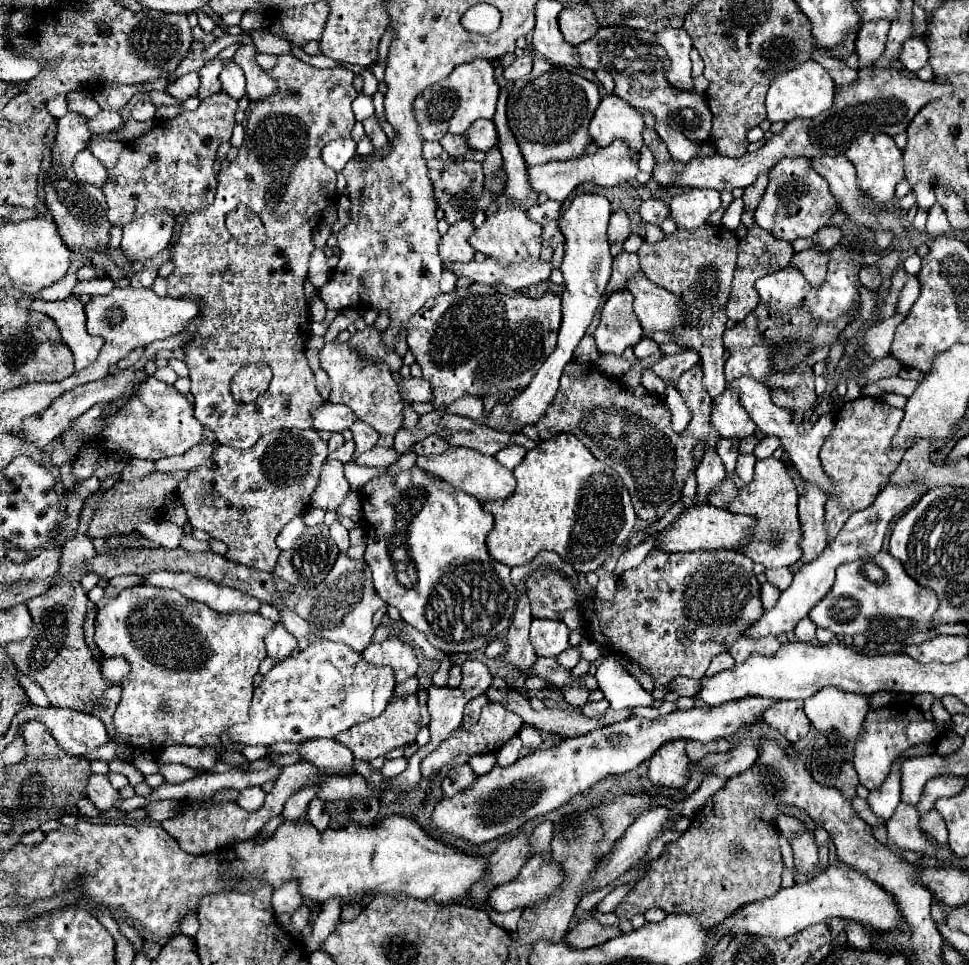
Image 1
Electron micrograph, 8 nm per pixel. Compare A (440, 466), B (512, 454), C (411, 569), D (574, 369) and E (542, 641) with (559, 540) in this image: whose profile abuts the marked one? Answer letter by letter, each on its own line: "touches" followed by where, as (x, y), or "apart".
A: touches (508, 496)
B: touches (521, 460)
C: touches (487, 535)
D: touches (599, 460)
E: apart

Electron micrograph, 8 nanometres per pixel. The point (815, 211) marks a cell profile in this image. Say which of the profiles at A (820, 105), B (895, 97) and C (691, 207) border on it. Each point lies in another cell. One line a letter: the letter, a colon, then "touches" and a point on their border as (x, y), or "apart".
A: apart
B: touches (786, 157)
C: apart

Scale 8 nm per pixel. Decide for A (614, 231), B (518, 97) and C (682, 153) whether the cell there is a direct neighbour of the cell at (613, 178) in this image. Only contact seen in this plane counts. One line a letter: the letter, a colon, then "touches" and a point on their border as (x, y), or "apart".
A: apart
B: touches (537, 164)
C: apart

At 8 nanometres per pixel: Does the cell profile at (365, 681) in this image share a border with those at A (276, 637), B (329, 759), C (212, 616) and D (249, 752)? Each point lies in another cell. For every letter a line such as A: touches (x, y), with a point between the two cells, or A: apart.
A: touches (284, 658)
B: touches (318, 738)
C: touches (241, 721)
D: touches (255, 745)

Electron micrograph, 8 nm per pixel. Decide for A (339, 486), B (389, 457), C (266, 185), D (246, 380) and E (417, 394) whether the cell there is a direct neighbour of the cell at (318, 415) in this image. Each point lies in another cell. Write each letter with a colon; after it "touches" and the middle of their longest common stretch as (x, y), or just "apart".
A: apart
B: apart
C: touches (310, 410)
D: apart
E: apart

